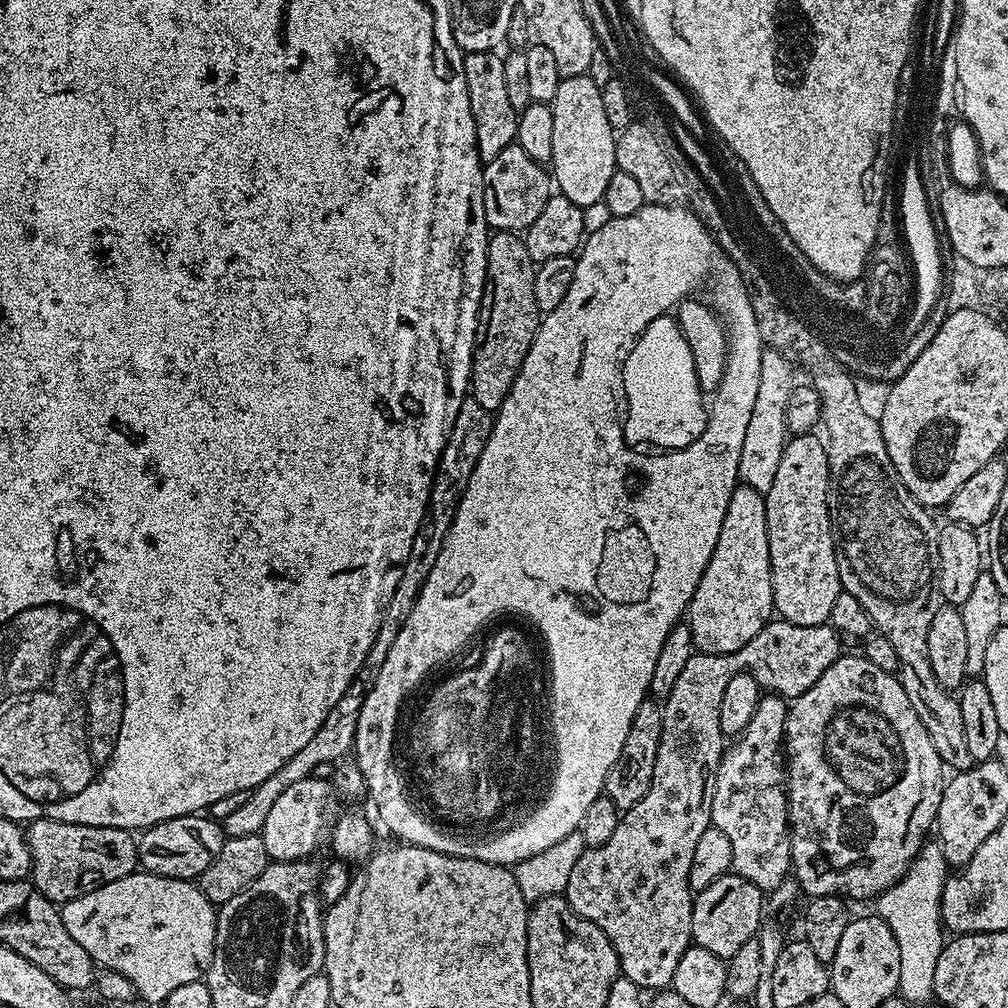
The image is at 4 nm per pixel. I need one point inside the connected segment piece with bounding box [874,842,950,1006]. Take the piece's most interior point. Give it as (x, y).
(911, 908)

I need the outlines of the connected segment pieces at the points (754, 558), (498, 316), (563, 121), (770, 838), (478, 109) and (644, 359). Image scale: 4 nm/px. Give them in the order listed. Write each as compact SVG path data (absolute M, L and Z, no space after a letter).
M738 486L730 498L730 506L726 506L726 518L722 518L722 530L718 534L714 554L688 604L686 623L692 635L692 647L696 652L705 652L711 656L728 656L742 650L742 646L758 635L773 616L770 546L766 538L764 498L758 490Z
M499 230L489 235L486 282L476 327L476 345L472 351L470 396L493 414L500 411L540 328L542 313L534 298L536 269L523 235Z
M586 74L565 76L558 86L558 94L554 94L551 102L554 114L554 154L550 175L559 195L582 209L604 199L606 186L610 186L610 178L618 170L615 160L617 133L610 126L610 118L606 118L600 90Z
M761 695L758 710L754 710L746 730L742 730L720 756L712 799L711 827L722 830L722 834L730 838L732 872L746 878L746 882L754 882L765 894L771 894L793 871L784 743L787 717L785 697Z
M499 51L469 52L464 58L466 90L470 94L470 110L474 114L474 134L481 165L494 162L506 146L516 143L516 117L510 97L506 95L506 66Z
M665 314L650 322L627 355L621 376L627 406L622 420L624 443L631 448L650 444L666 452L682 452L701 436L708 425L703 389L694 370L693 351L686 342L679 321Z

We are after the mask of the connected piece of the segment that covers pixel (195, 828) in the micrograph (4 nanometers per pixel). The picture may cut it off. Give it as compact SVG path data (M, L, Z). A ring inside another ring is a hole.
M207 815L175 816L169 820L158 822L153 828L143 829L139 833L136 841L136 858L143 871L154 874L157 878L165 876L171 880L195 881L204 873L206 866L210 866L210 862L214 862L214 858L218 858L225 839L221 825Z

